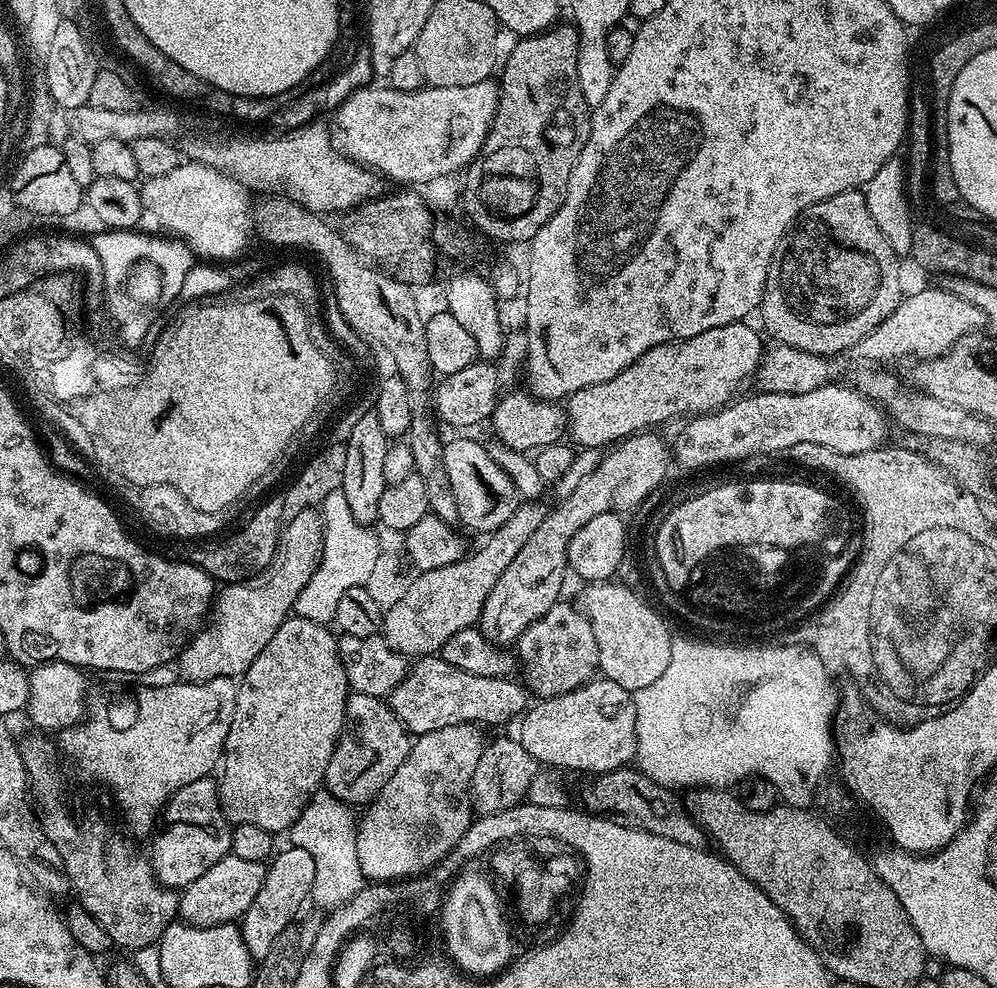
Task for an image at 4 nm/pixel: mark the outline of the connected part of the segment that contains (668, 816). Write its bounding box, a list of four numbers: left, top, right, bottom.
[579,766,706,848]

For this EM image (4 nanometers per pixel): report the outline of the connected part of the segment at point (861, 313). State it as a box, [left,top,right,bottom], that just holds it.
[758,191,901,358]

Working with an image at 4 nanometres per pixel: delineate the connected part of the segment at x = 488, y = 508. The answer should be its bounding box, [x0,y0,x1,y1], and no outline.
[444,434,518,534]

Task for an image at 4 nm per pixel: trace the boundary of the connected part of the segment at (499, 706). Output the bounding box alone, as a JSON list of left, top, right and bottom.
[388,654,530,737]

